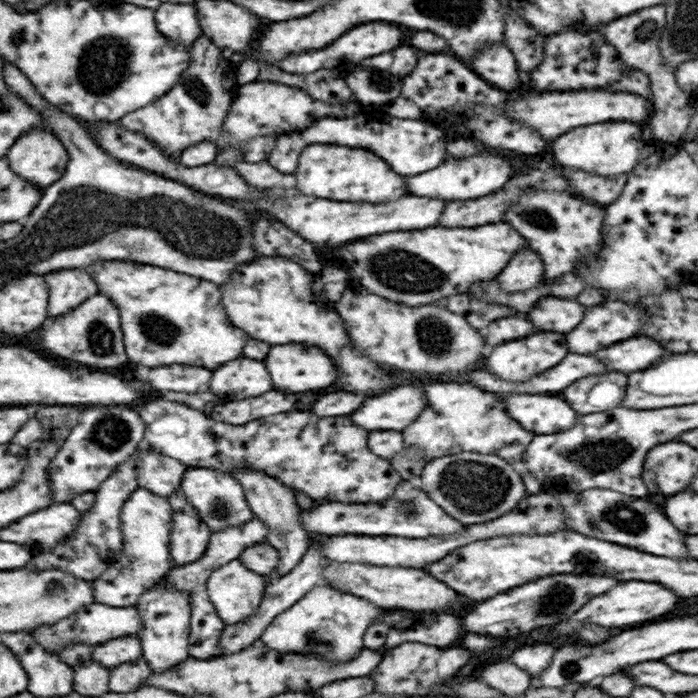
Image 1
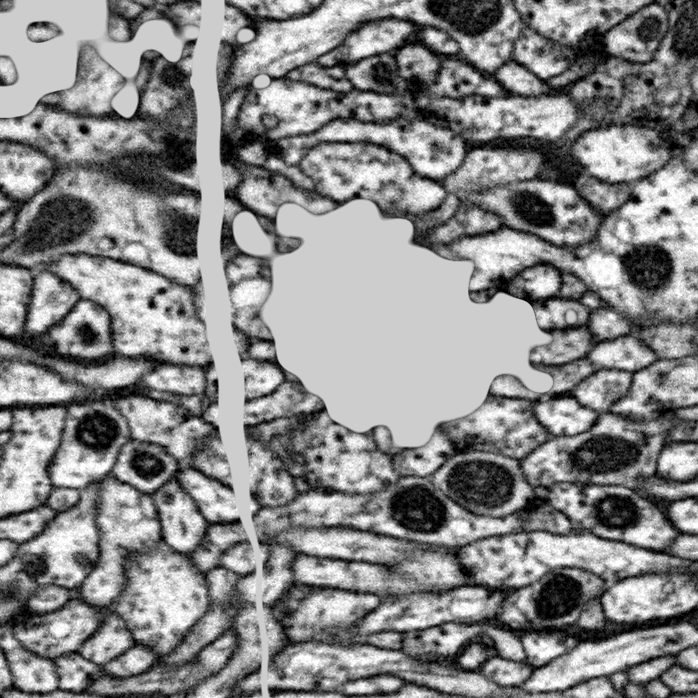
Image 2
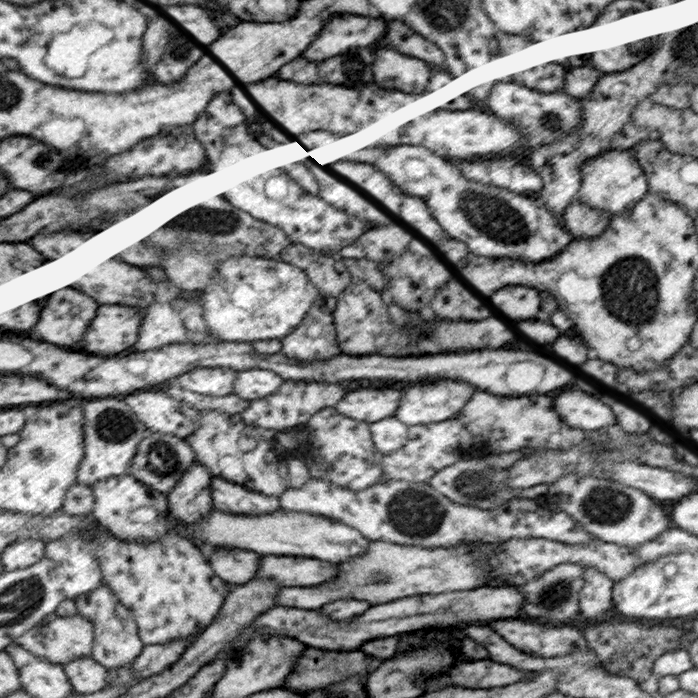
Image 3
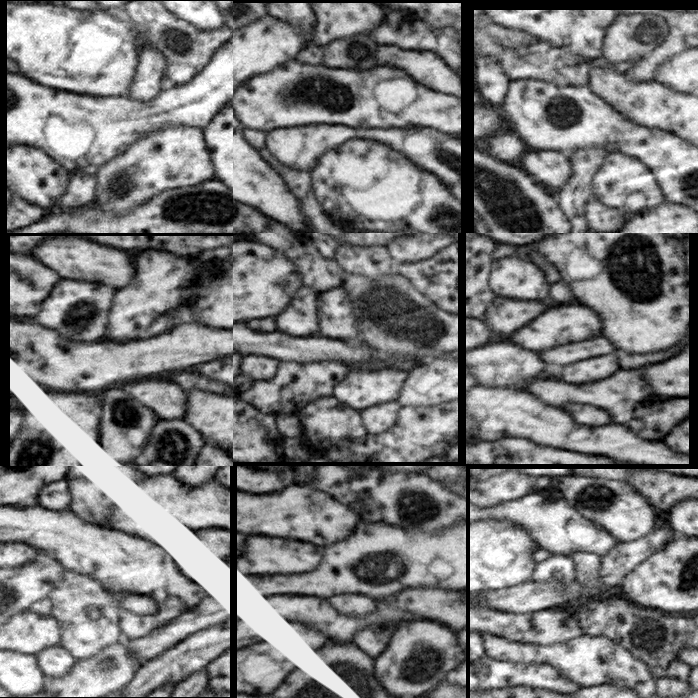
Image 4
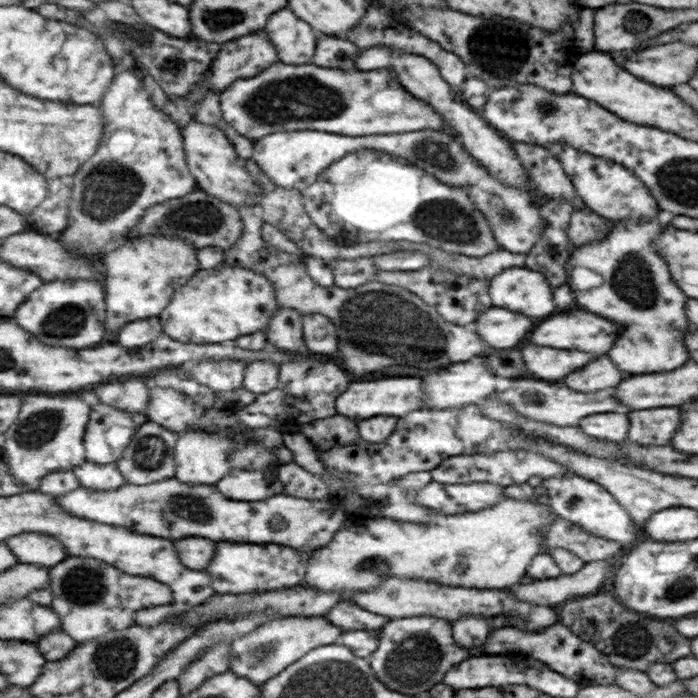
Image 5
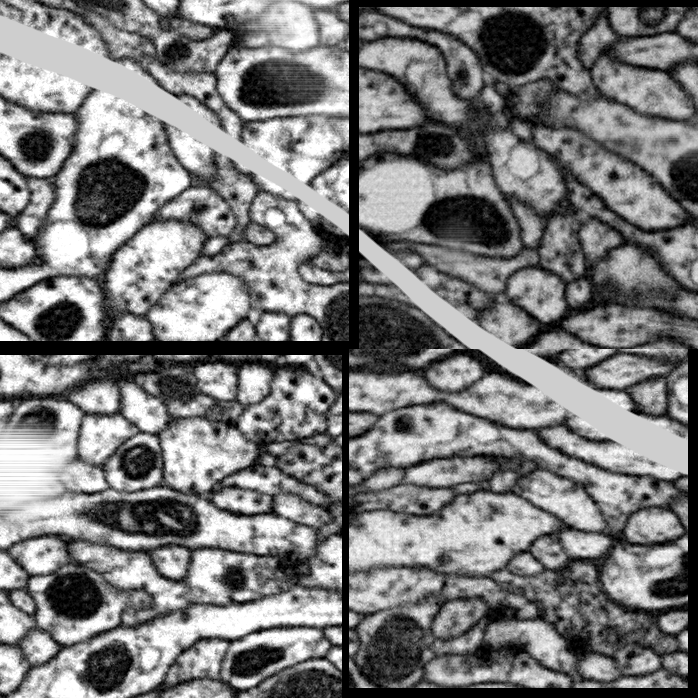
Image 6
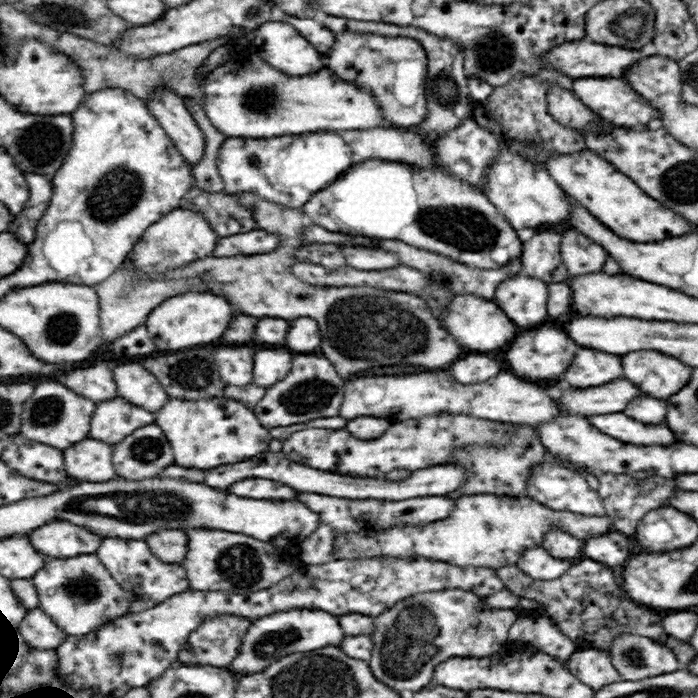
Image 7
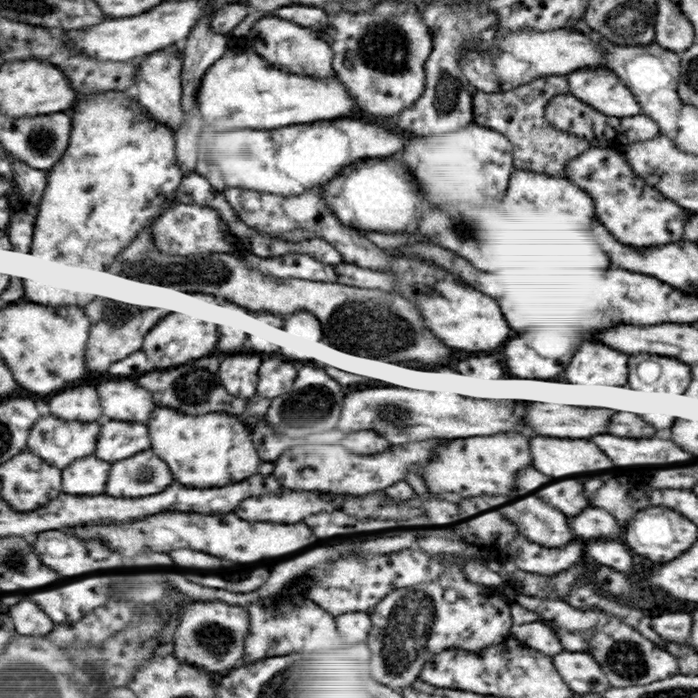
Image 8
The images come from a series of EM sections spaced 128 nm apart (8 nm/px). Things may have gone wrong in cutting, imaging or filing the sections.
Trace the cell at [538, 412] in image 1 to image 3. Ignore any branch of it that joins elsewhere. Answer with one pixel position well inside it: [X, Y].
[580, 413]

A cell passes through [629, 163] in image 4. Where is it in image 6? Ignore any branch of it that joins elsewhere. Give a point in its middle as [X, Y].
[634, 194]

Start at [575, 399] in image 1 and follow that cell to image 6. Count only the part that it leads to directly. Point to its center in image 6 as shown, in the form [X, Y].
[590, 349]

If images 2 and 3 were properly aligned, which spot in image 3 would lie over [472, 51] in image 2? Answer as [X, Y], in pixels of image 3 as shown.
[451, 53]

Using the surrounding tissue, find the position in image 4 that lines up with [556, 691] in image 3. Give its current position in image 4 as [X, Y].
[559, 686]

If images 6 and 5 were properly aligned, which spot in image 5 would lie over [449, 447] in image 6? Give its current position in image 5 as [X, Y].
[465, 449]

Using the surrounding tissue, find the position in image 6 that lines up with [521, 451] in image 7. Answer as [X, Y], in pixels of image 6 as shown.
[504, 450]

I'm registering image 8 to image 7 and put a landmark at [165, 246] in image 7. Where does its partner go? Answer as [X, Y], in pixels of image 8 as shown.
[167, 242]

